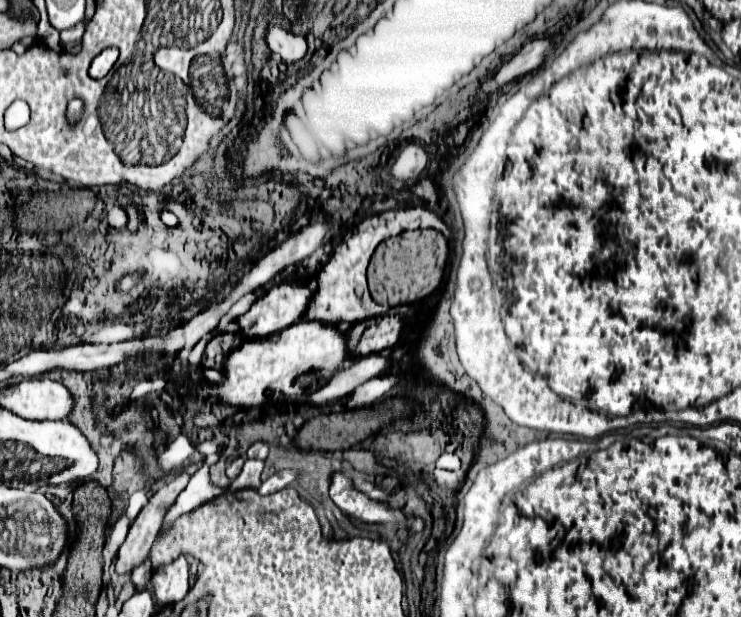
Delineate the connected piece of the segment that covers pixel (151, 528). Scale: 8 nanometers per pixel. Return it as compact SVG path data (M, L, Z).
M185 471L175 475L174 479L160 487L149 499L148 504L142 508L142 512L130 526L126 542L118 552L118 562L116 562L118 574L130 574L132 568L136 568L146 558L146 554L150 552L154 534L158 534L162 526L164 514L175 502L178 494L186 488L189 479L190 475Z

